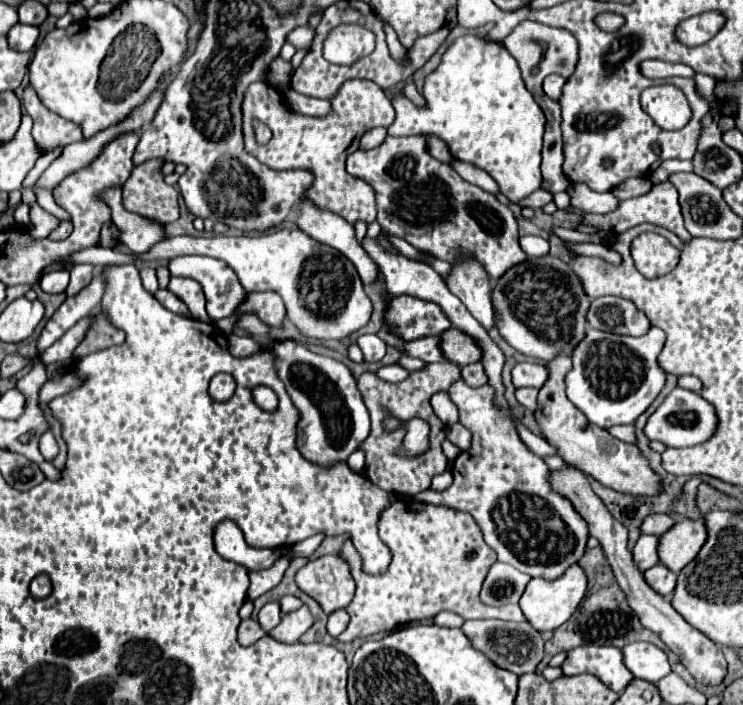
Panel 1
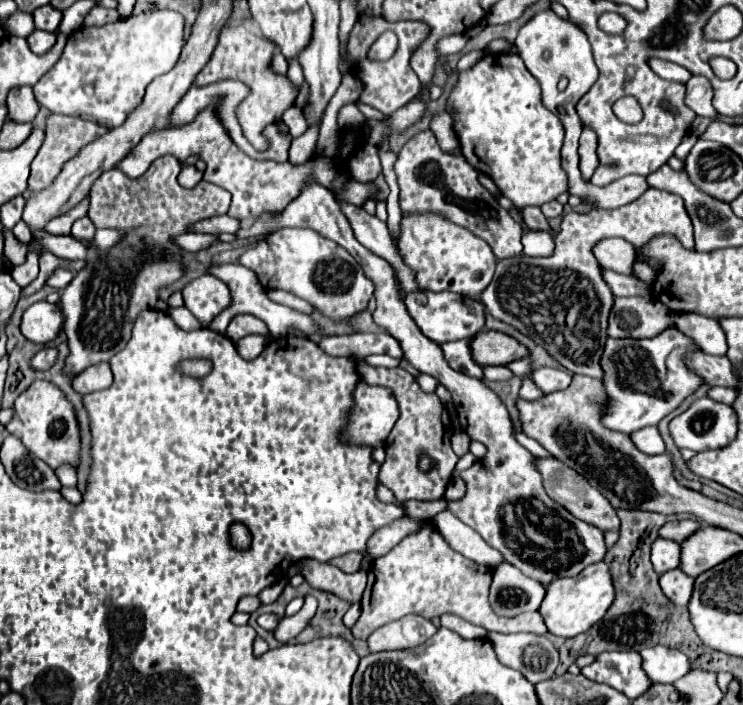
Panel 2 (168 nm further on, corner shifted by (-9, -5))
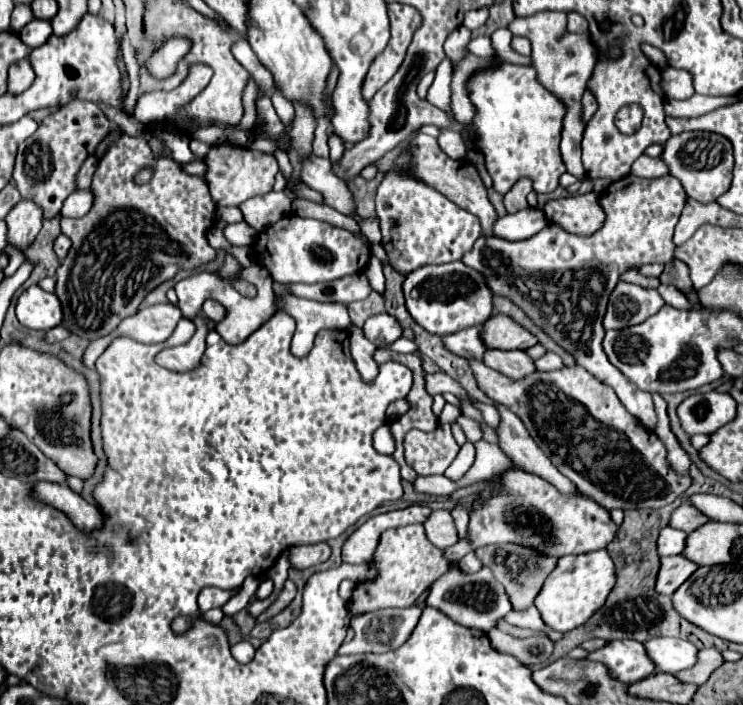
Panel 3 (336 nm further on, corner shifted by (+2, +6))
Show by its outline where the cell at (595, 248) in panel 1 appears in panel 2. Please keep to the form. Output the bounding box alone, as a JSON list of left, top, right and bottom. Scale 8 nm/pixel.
[633,261,654,284]

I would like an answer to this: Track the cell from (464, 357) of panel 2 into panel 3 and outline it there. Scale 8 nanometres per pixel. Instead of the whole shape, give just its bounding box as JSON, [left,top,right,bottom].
[443,325,487,359]

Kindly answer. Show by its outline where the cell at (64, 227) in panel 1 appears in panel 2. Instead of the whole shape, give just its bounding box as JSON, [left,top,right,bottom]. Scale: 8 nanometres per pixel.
[32,229,88,260]

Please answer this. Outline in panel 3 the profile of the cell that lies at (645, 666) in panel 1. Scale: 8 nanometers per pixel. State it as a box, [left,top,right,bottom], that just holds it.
[645,637,699,673]

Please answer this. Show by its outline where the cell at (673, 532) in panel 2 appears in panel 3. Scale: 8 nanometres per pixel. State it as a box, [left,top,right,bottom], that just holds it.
[669,501,709,533]

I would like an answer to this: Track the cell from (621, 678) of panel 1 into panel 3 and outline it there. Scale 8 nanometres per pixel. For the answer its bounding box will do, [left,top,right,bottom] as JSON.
[587,639,657,683]

